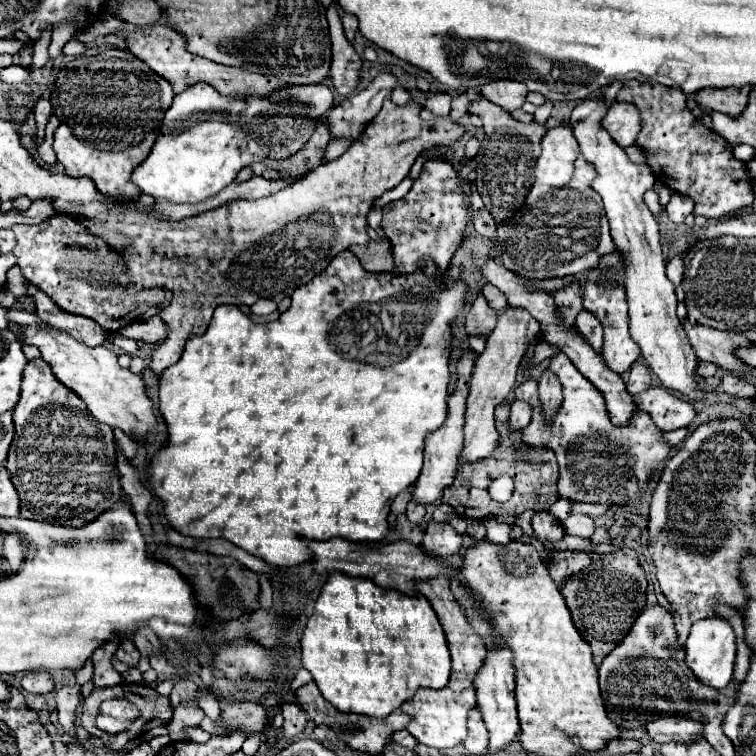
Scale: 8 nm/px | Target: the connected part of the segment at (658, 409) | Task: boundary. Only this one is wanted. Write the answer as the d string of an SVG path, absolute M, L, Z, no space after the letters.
M658 387L658 389L646 389L638 395L634 395L634 405L648 413L658 429L672 431L680 427L688 427L694 419L696 411L690 401L674 395L672 391Z

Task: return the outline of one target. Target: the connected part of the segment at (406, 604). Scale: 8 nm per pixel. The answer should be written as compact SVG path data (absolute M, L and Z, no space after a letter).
M334 571L328 581L322 587L320 597L314 603L314 613L308 617L304 635L302 635L302 665L304 669L308 669L320 689L320 693L324 695L326 701L330 701L336 709L340 709L342 713L360 713L360 715L368 715L368 717L388 717L394 709L398 709L404 701L408 701L412 697L412 693L416 693L416 689L420 687L430 687L430 689L442 689L448 683L450 677L450 653L448 653L448 645L444 641L444 633L438 625L438 617L434 613L434 609L428 605L426 597L408 597L396 589L382 589L378 585L374 585L368 579L360 579L360 577L350 577L344 575L340 571Z

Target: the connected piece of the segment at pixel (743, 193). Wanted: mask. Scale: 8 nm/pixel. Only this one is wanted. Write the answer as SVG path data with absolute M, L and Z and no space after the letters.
M634 83L630 89L624 87L620 91L618 101L630 101L636 105L642 119L636 145L646 155L646 163L660 183L670 191L688 195L696 201L694 215L722 219L752 205L752 179L744 169L744 163L734 159L728 141L698 123L686 107L686 95L682 89Z

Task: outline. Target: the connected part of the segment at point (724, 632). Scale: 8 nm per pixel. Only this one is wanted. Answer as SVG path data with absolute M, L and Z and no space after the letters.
M712 617L712 619L700 619L692 625L692 631L686 641L686 663L696 673L698 681L704 681L706 685L712 685L716 689L726 687L732 679L734 657L736 657L736 635L728 621L724 621L722 617Z

